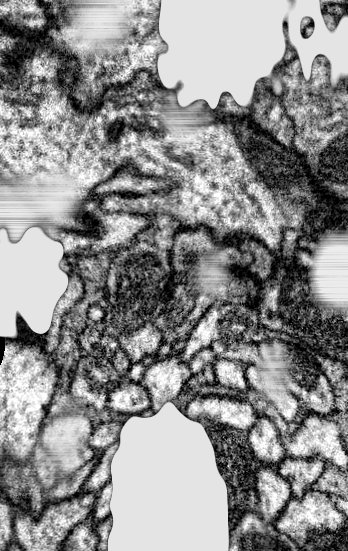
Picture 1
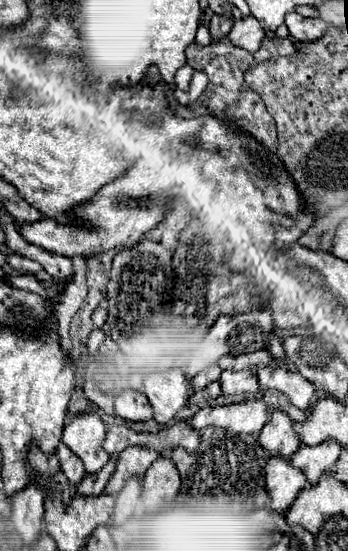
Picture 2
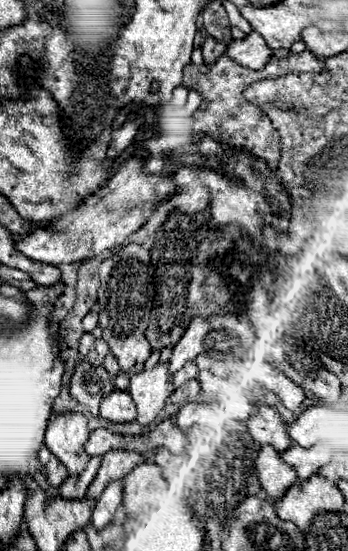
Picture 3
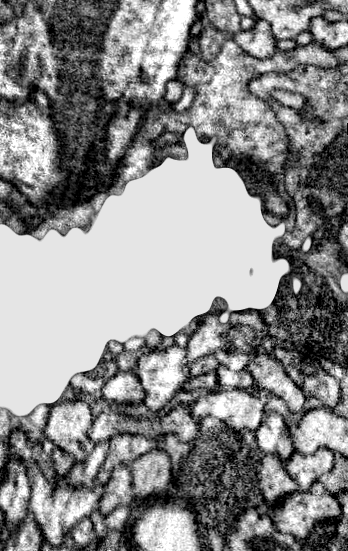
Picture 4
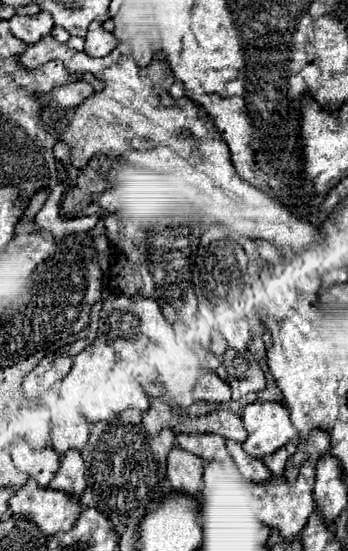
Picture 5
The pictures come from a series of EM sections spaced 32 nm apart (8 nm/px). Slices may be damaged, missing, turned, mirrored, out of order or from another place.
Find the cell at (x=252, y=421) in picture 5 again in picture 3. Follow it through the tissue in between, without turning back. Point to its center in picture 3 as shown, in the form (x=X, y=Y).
(x=66, y=437)

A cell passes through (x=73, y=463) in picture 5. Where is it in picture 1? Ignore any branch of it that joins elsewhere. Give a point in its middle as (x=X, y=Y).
(x=274, y=492)

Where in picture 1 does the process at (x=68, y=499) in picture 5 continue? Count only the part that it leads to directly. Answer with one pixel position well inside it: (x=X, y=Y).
(x=314, y=516)

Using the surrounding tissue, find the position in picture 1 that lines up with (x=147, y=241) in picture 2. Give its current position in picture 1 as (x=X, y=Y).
(x=142, y=240)

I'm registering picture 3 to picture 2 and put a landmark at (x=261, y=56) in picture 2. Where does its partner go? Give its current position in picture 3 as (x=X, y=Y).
(x=267, y=71)

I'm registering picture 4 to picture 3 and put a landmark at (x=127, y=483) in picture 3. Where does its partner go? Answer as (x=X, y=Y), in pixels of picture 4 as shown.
(x=134, y=472)

